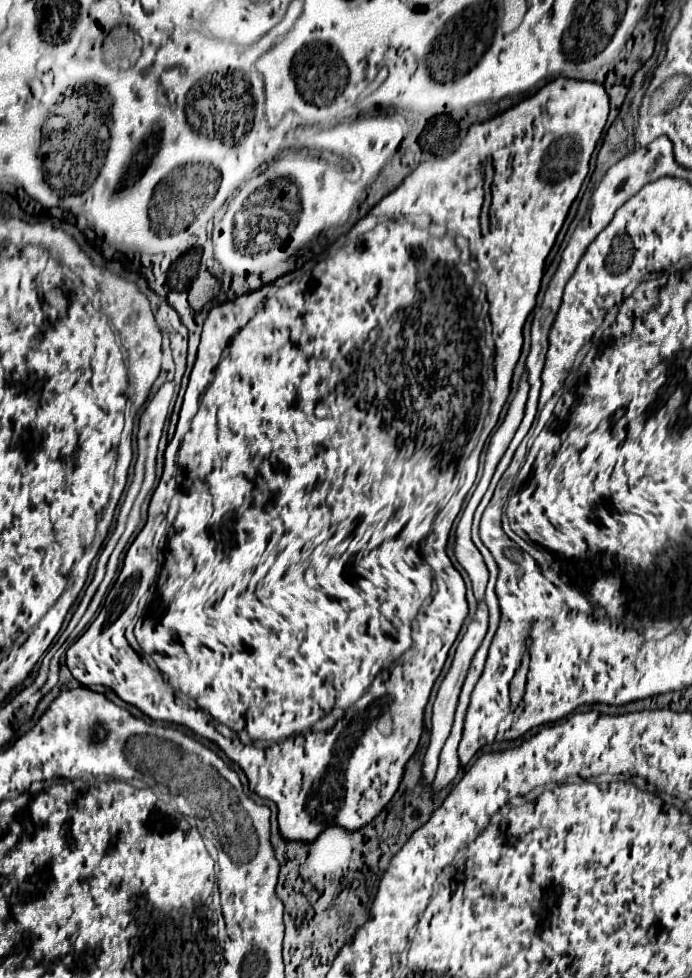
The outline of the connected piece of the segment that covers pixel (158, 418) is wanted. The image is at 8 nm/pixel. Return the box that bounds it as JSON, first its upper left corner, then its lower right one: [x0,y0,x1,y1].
[137,382,173,458]

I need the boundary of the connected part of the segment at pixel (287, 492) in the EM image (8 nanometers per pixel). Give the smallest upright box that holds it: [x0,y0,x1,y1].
[67,78,609,842]

